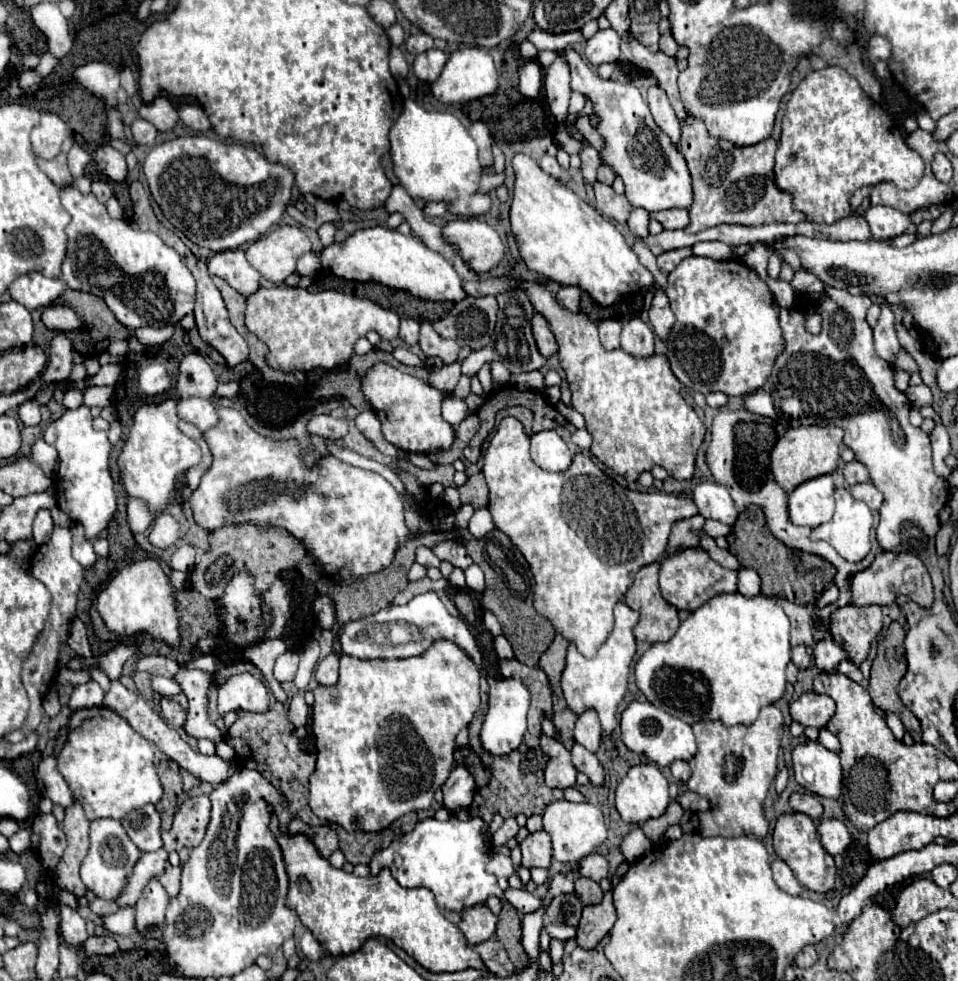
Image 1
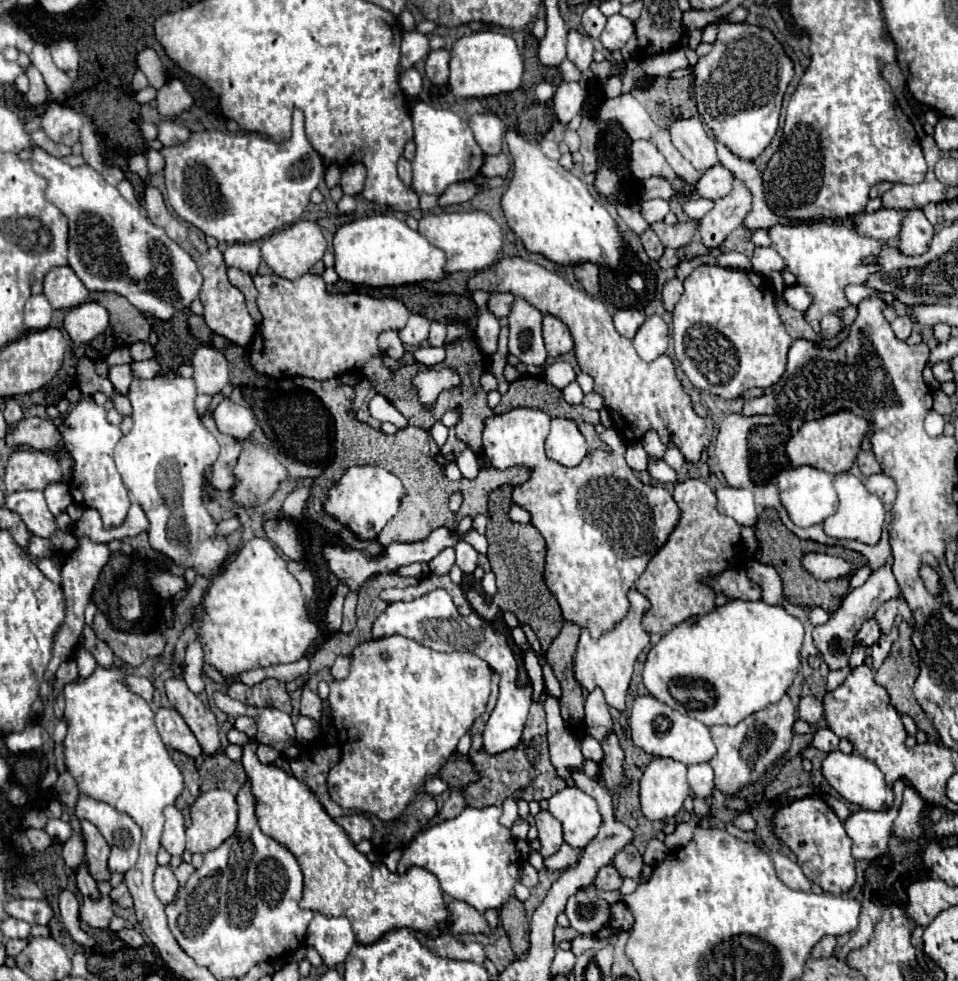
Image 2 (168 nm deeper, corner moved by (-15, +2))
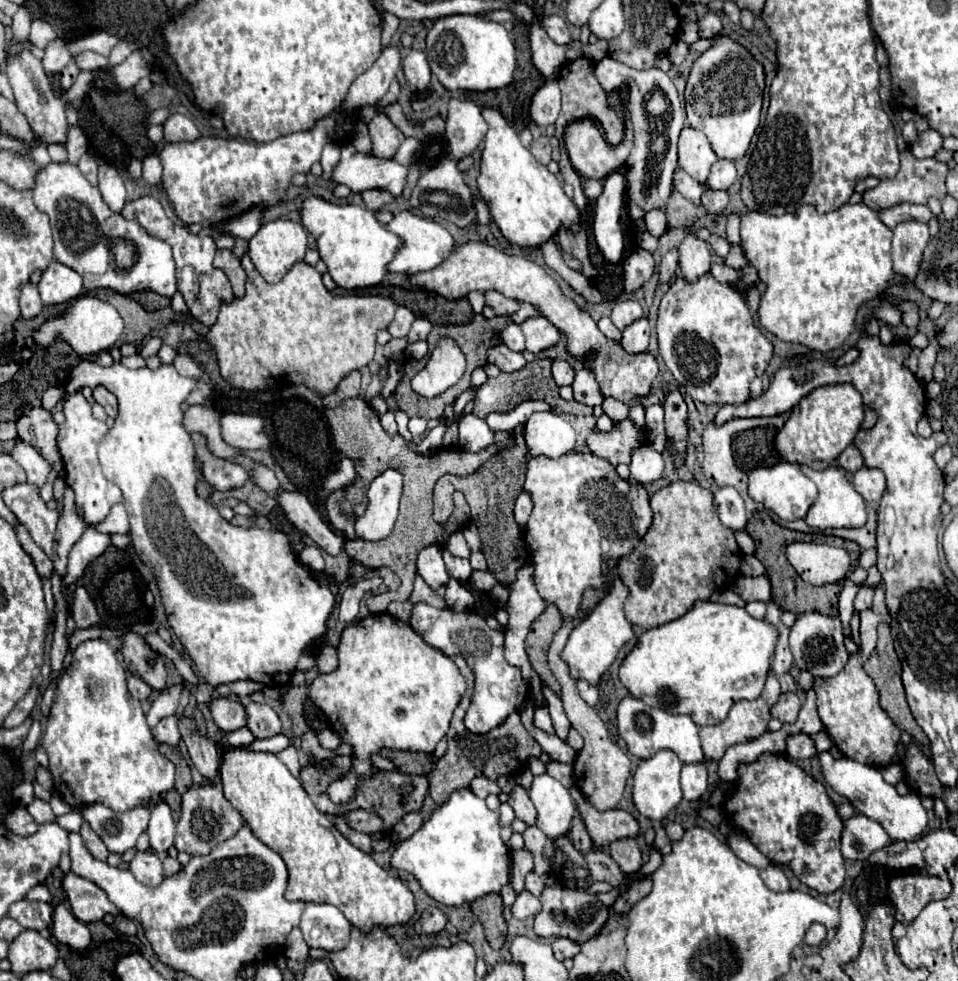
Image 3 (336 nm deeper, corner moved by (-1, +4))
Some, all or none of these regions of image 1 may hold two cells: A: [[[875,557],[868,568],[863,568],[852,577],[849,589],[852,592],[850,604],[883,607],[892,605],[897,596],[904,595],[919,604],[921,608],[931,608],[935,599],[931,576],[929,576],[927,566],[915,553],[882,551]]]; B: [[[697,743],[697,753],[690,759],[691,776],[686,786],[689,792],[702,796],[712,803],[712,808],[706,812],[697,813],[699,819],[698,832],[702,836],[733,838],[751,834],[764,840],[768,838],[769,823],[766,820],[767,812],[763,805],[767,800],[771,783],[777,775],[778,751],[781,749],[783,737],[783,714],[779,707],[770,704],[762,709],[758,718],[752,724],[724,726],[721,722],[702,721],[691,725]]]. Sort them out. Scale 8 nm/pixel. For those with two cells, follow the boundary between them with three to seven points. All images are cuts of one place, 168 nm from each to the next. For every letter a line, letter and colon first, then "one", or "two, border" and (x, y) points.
A: one
B: one

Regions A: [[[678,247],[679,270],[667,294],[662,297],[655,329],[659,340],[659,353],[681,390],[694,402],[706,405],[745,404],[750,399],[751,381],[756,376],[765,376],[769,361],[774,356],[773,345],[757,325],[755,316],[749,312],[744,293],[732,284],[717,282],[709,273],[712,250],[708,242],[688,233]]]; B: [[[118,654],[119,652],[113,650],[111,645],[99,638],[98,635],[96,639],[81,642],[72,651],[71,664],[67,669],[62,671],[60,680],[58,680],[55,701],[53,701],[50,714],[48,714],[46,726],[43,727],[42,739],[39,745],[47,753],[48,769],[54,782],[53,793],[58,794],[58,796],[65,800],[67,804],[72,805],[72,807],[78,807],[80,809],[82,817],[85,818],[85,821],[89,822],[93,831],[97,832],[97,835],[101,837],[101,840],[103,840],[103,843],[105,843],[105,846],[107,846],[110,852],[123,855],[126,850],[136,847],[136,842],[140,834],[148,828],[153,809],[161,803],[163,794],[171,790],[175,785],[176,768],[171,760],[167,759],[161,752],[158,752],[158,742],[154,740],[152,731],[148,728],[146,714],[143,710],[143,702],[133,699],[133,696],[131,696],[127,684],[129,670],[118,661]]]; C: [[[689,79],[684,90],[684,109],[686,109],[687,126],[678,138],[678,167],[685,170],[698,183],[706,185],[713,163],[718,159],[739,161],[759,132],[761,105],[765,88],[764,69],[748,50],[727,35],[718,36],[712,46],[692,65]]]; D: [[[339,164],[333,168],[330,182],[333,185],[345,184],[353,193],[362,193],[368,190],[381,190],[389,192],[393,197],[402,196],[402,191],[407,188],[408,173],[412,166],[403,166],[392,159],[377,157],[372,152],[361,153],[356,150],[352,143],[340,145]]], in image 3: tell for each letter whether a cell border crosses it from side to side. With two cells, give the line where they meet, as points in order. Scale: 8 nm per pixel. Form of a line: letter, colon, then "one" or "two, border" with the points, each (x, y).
A: two, border (708, 273), (703, 274), (695, 282), (687, 282), (677, 276)
B: two, border (161, 797), (150, 796), (122, 811), (116, 811), (98, 802), (79, 808)
C: two, border (687, 126), (694, 127), (705, 136), (709, 146), (718, 158)
D: one

